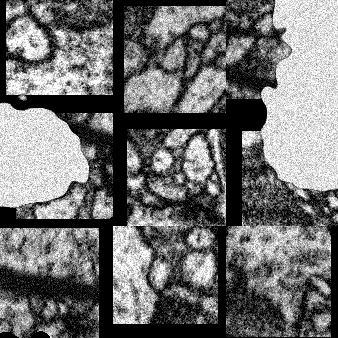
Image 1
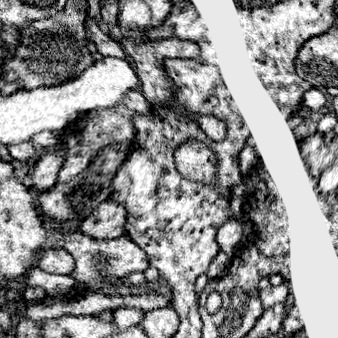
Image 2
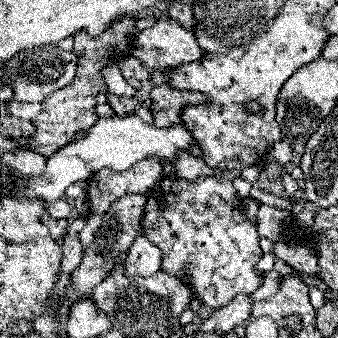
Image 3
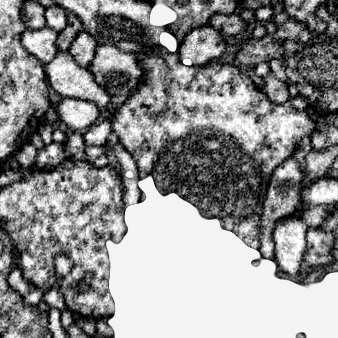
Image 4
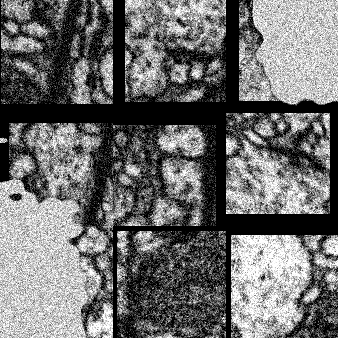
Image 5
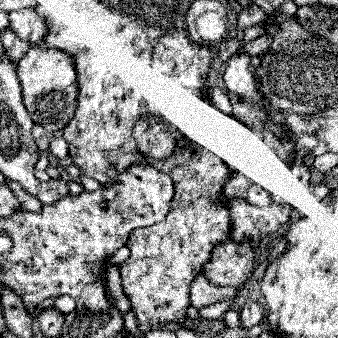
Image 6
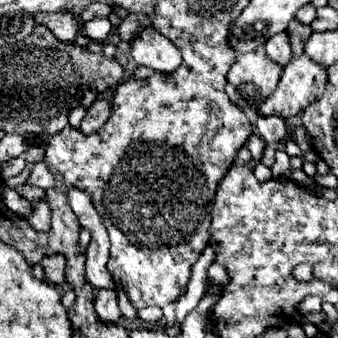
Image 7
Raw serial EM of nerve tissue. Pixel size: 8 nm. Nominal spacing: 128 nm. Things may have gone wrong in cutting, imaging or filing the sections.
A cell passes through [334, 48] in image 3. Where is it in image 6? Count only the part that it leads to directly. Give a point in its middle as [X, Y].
[14, 49]

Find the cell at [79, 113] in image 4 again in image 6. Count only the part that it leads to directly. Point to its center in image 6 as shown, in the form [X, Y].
[58, 147]

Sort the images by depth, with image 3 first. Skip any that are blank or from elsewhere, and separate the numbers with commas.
3, 2, 6, 5, 1, 7, 4

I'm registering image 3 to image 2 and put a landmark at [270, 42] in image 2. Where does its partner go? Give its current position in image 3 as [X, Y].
[252, 89]

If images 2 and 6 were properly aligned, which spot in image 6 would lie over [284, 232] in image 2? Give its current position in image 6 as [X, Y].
[46, 245]

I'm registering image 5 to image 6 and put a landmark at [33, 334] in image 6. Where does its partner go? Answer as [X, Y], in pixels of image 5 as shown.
[200, 78]

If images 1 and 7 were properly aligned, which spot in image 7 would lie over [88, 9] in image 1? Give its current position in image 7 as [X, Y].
[203, 19]

